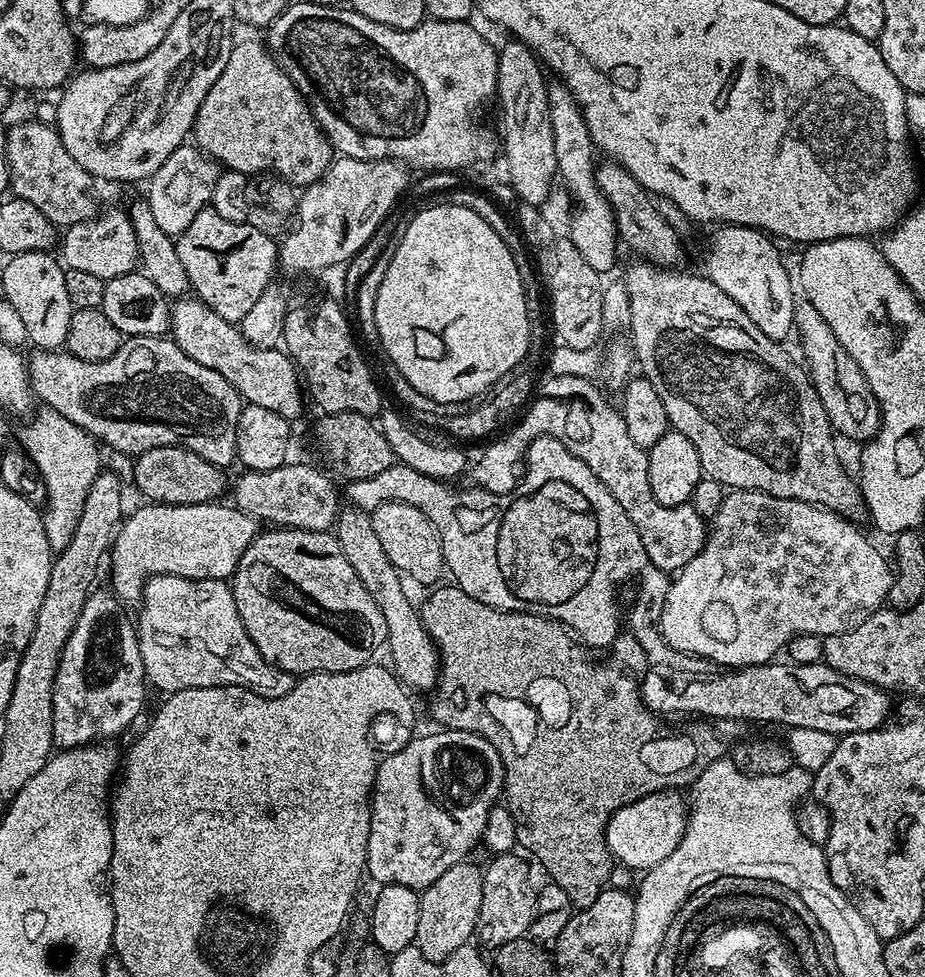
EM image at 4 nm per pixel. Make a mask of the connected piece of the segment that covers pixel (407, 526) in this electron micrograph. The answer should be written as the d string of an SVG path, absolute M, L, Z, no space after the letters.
M386 502L375 508L370 515L374 534L378 534L378 542L382 542L382 550L386 550L386 558L390 558L392 565L409 581L410 579L417 580L420 584L432 586L439 581L436 579L440 575L445 575L446 569L440 539L430 518L426 518L422 510L402 502Z

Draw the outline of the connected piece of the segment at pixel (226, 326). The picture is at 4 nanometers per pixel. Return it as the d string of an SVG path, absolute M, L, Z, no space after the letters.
M180 298L171 305L170 308L172 314L172 323L170 325L171 339L176 341L176 345L185 352L189 358L194 358L194 362L199 362L202 366L210 366L214 370L218 370L218 374L222 374L222 378L226 378L226 382L230 382L230 386L234 386L236 391L240 393L241 401L253 404L254 406L262 406L262 410L274 410L274 414L278 414L282 418L286 418L289 422L296 422L296 419L304 412L304 396L306 400L306 392L302 387L302 377L297 369L297 366L292 357L288 355L287 351L281 350L279 347L272 349L258 349L250 342L244 340L243 334L240 332L239 327L233 321L222 318L222 314L218 314L214 309L205 304L203 300L199 298Z

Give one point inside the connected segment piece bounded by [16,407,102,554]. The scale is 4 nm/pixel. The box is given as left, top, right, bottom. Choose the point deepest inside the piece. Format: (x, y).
(68, 458)

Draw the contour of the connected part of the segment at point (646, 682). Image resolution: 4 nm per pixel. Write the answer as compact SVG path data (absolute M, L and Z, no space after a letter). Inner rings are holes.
M751 664L745 668L720 670L703 678L688 678L684 684L675 684L673 677L666 674L665 669L655 666L639 681L642 702L654 714L673 712L676 716L694 716L690 718L707 718L714 720L753 720L756 724L784 724L785 729L801 728L802 730L826 730L836 737L849 736L852 732L869 732L878 730L889 723L889 693L883 688L862 682L858 678L850 678L829 664Z

